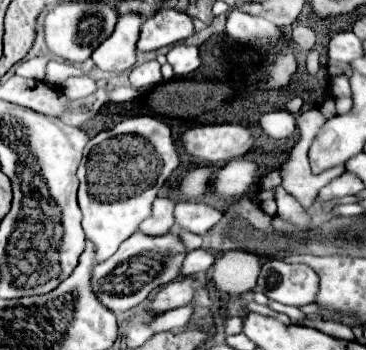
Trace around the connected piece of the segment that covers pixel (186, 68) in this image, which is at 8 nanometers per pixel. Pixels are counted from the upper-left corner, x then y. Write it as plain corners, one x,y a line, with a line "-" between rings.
175,44
169,52
167,52
167,62
173,66
175,76
183,78
189,72
197,70
201,64
199,58
199,48
197,46
185,46
185,44

